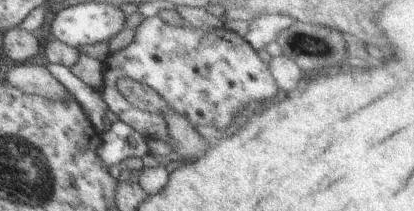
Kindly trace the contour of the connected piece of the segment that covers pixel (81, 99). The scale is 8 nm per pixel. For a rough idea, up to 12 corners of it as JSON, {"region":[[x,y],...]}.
{"region":[[68,66],[46,69],[76,97],[94,129],[102,135],[108,105],[102,95]]}

